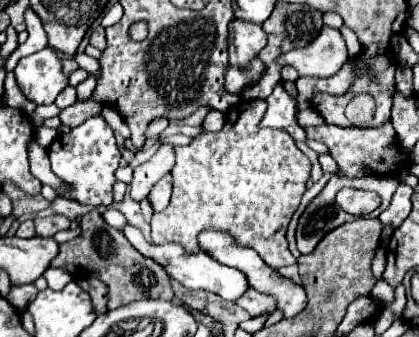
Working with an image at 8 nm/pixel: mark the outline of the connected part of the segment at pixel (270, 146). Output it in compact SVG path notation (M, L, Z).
M245 100L239 102L231 112L225 116L225 126L219 132L207 132L203 130L197 134L191 144L187 146L175 146L175 166L171 170L173 174L173 196L169 206L163 212L153 214L151 220L151 240L155 244L167 244L175 242L183 246L187 254L207 254L199 242L197 236L203 230L215 228L229 232L233 240L237 240L239 246L247 246L257 250L257 254L275 270L295 264L297 260L287 248L287 226L291 222L291 216L299 208L301 196L305 192L305 184L311 174L311 162L309 158L297 148L295 140L289 132L279 128L259 128L257 124L267 112L265 100Z

